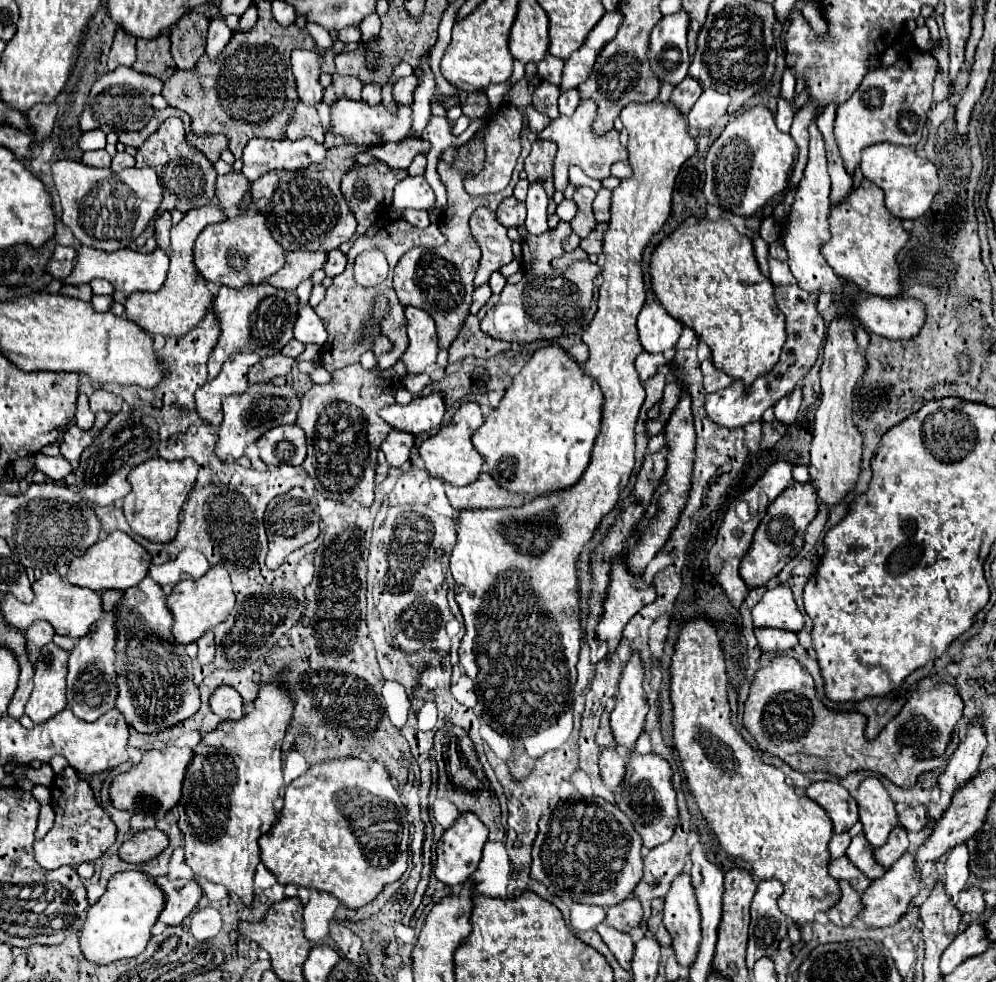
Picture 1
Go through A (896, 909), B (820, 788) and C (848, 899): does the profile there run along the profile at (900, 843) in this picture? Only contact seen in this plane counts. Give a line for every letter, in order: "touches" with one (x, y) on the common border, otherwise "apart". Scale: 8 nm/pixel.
A: touches (896, 861)
B: apart
C: apart

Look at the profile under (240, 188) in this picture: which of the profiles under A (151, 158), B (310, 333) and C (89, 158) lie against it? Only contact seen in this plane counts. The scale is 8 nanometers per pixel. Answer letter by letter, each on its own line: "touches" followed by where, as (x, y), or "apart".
A: touches (215, 185)
B: apart
C: apart

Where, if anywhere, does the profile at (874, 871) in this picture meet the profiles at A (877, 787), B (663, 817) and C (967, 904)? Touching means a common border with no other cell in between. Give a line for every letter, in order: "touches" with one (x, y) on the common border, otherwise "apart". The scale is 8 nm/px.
A: touches (867, 840)
B: apart
C: apart

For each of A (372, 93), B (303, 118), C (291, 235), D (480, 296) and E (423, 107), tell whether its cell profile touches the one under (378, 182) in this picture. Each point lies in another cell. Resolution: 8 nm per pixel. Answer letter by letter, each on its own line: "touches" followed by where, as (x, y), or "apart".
A: apart
B: apart
C: touches (348, 206)
D: apart
E: apart

